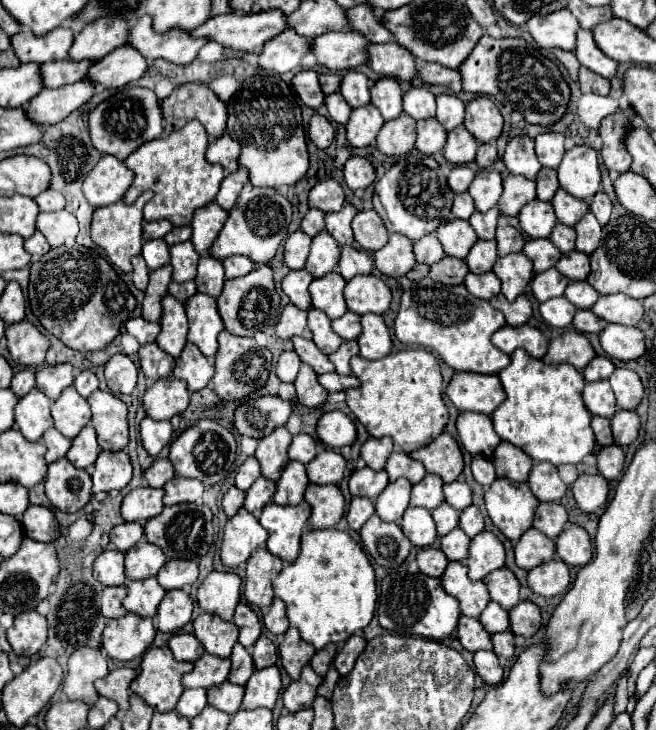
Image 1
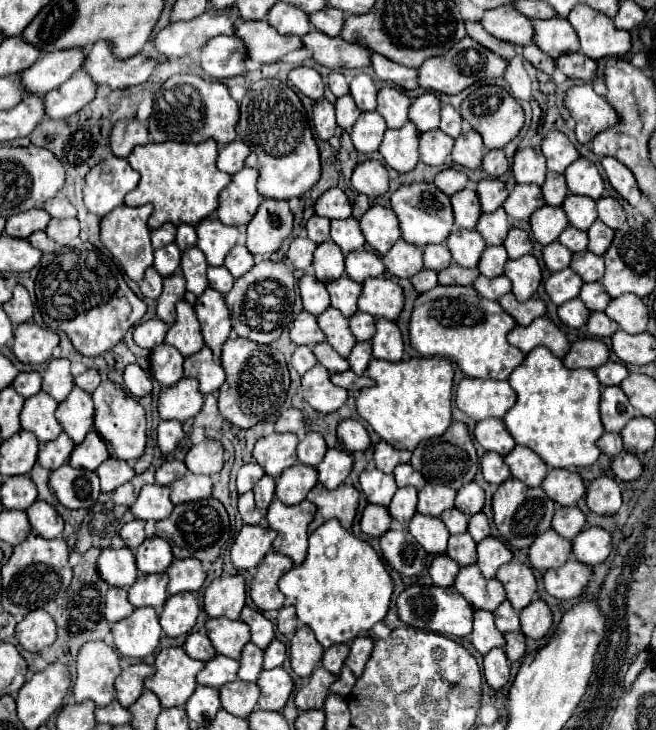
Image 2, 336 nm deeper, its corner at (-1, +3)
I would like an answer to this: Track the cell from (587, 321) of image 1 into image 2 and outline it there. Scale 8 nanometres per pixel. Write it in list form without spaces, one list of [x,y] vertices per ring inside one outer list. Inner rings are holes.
[[[592,313],[586,327],[588,327],[588,333],[594,337],[610,337],[618,331],[618,323],[608,319],[606,313]]]

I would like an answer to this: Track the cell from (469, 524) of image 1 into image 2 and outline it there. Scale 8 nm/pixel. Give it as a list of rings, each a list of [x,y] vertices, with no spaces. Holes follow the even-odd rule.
[[[476,513],[470,517],[468,521],[468,533],[472,535],[472,539],[476,543],[480,543],[484,537],[490,535],[490,525],[488,525],[488,519],[484,513]]]

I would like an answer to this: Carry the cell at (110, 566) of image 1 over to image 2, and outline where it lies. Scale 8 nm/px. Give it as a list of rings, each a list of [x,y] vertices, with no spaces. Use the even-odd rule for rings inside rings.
[[[128,547],[102,549],[98,557],[98,573],[112,587],[130,587],[136,581],[136,561]]]

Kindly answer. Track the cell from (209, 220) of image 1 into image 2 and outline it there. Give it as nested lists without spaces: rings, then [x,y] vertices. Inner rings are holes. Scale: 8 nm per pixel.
[[[206,217],[196,225],[198,233],[198,247],[204,251],[208,265],[220,267],[228,251],[236,245],[238,229],[222,225],[216,217]]]

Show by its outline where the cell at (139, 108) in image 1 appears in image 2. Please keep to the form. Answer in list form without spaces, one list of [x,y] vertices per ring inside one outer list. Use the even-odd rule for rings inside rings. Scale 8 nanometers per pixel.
[[[130,119],[130,121],[118,121],[112,129],[112,137],[110,137],[110,147],[112,147],[112,153],[116,157],[122,157],[126,159],[134,147],[138,145],[146,145],[150,143],[150,137],[148,137],[148,129],[138,123],[136,119]]]

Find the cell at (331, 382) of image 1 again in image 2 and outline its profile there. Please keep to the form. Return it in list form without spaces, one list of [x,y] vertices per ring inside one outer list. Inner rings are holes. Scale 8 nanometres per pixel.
[[[344,371],[344,373],[338,373],[338,375],[332,375],[332,383],[334,385],[340,385],[348,391],[354,391],[354,379],[356,375],[352,371]]]

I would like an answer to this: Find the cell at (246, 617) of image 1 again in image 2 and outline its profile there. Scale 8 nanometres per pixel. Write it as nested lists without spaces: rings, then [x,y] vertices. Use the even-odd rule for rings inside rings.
[[[244,607],[240,619],[250,625],[252,643],[258,645],[260,649],[266,649],[270,645],[270,641],[274,639],[274,625],[260,611],[256,611],[252,607]]]

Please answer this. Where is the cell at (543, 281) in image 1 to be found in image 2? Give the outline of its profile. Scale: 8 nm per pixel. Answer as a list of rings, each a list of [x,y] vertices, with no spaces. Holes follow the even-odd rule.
[[[572,269],[556,271],[546,281],[546,291],[554,305],[562,305],[574,297],[578,297],[584,281],[580,275],[576,275]]]

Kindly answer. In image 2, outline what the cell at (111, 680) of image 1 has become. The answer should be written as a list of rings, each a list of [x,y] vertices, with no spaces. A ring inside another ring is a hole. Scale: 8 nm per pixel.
[[[138,663],[138,665],[132,665],[118,675],[114,687],[116,687],[116,699],[120,701],[122,707],[128,709],[142,695],[144,679],[150,677],[152,673],[154,673],[152,665]]]

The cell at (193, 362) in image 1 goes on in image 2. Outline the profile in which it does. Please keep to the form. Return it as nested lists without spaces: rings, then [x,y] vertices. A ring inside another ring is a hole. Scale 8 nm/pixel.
[[[202,347],[196,355],[184,361],[184,375],[198,379],[200,381],[198,389],[204,395],[218,391],[226,381],[226,373],[222,365],[212,359],[212,351],[208,347]]]

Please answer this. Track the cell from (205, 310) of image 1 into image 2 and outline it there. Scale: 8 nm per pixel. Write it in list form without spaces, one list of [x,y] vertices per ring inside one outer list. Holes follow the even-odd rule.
[[[206,289],[196,305],[194,305],[196,313],[198,313],[198,321],[202,325],[202,335],[206,345],[212,349],[216,361],[220,361],[220,351],[224,341],[228,339],[232,327],[230,327],[230,313],[228,307],[224,303],[222,293],[214,291],[214,289]]]

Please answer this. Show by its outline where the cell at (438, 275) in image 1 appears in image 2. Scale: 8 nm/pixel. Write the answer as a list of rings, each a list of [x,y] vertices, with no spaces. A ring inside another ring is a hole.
[[[452,263],[448,269],[438,273],[438,281],[440,285],[472,285],[478,275],[480,275],[478,269],[464,269]]]

